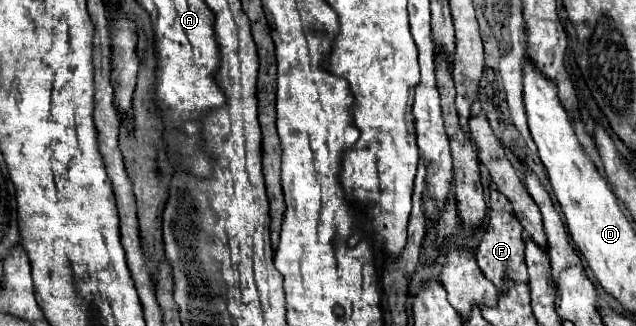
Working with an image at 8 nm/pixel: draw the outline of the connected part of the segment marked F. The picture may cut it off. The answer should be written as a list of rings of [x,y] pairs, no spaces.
[[[496,188],[490,190],[488,226],[484,228],[484,236],[482,236],[480,246],[476,250],[476,260],[478,260],[478,266],[482,268],[484,276],[496,284],[498,292],[502,290],[502,278],[520,280],[520,282],[528,280],[526,264],[522,258],[522,224],[518,222],[510,200],[506,196],[502,196],[502,192],[498,192]]]

